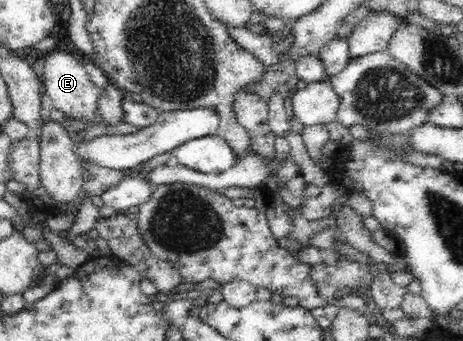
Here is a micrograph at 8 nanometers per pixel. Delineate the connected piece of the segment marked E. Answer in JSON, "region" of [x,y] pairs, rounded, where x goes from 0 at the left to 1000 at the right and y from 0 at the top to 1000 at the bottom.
{"region":[[[110,150],[104,179],[95,179],[95,238],[97,273],[112,290],[114,314],[138,331],[140,343],[151,346],[197,346],[205,296],[212,284],[212,258],[197,238],[186,202],[177,196],[173,179],[164,179],[147,155],[114,155]]]}

